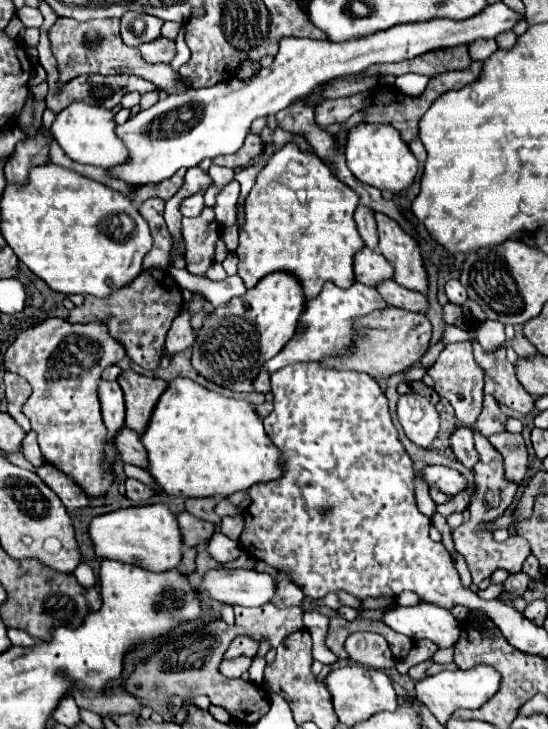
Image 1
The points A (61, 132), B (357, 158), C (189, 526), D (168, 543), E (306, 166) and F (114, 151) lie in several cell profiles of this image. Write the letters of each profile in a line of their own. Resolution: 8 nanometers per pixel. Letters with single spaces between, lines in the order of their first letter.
A F
B
C
D
E

